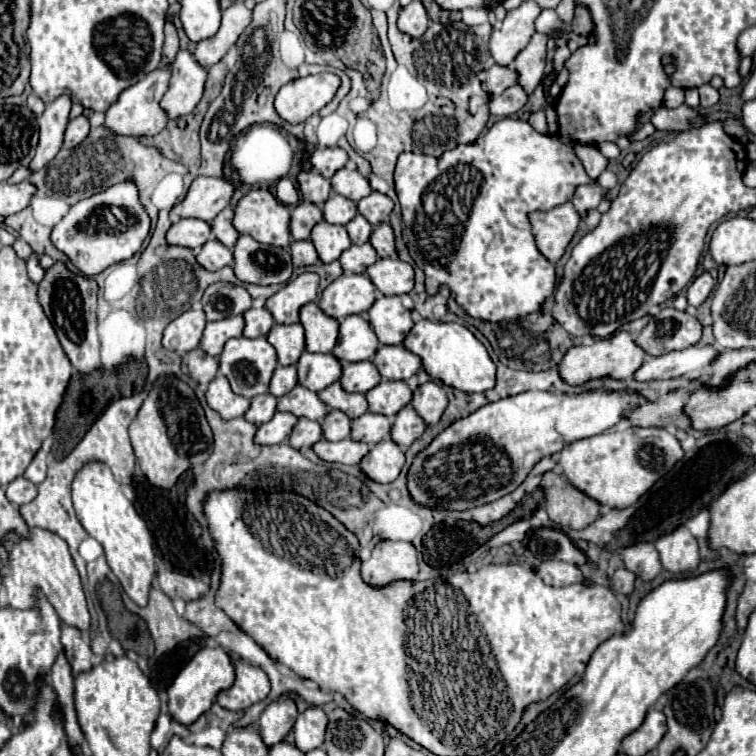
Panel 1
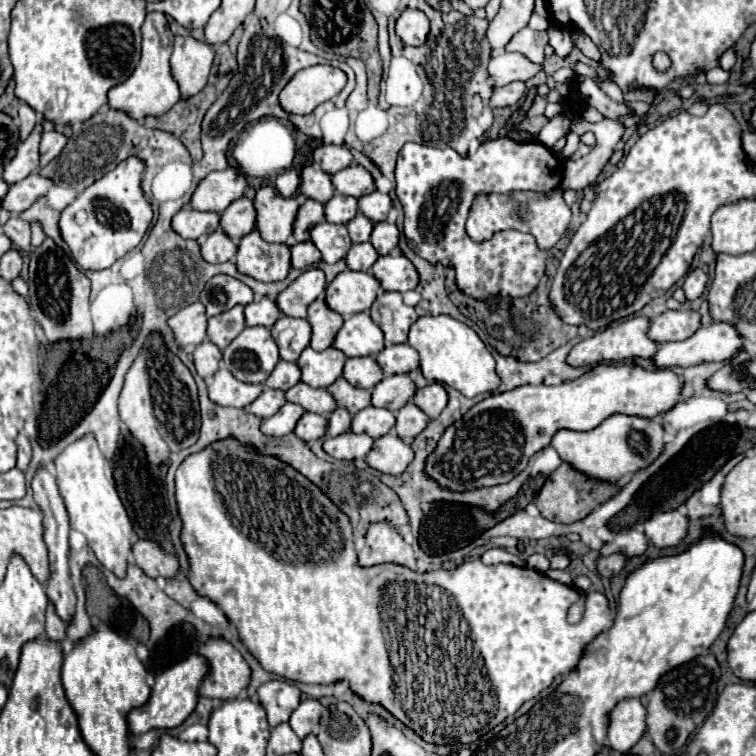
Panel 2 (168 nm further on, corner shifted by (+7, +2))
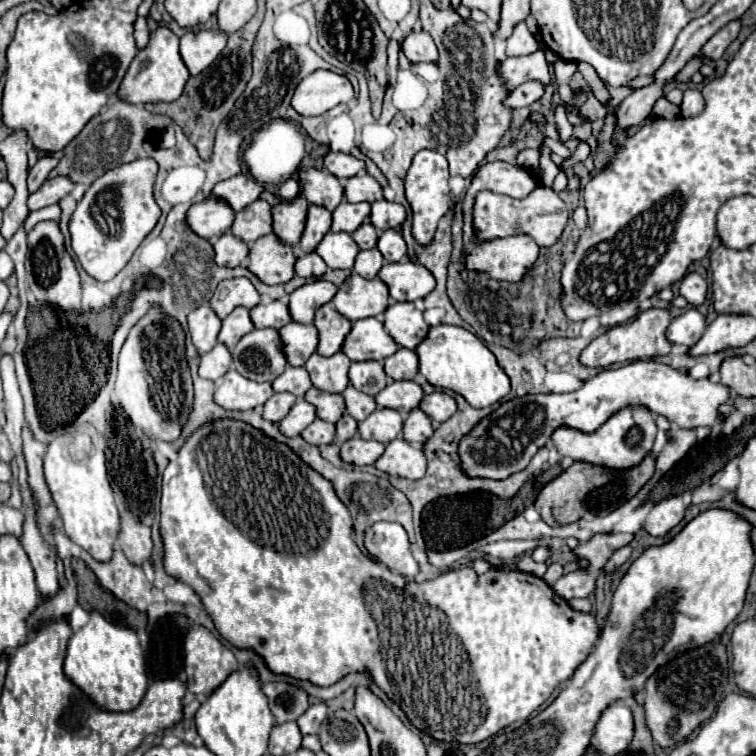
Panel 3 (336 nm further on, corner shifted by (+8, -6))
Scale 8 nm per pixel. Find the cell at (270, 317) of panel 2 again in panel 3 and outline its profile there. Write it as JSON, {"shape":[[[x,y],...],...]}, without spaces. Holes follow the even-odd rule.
{"shape":[[[273,300],[269,304],[257,304],[251,310],[251,320],[255,328],[283,328],[291,322],[289,306],[285,300]]]}

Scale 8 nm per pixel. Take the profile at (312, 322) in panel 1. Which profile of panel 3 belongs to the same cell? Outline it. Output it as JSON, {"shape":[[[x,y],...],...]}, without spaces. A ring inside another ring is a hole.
{"shape":[[[325,304],[315,314],[315,326],[319,330],[319,348],[321,356],[333,356],[341,350],[345,336],[351,330],[351,322],[341,316],[331,304]]]}

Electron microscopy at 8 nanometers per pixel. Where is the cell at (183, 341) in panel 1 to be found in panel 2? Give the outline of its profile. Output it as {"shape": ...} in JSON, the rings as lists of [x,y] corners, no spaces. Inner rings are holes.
{"shape":[[[194,302],[180,312],[176,312],[170,320],[168,326],[174,332],[176,344],[184,352],[192,352],[204,338],[206,338],[206,314],[204,314],[204,304]]]}

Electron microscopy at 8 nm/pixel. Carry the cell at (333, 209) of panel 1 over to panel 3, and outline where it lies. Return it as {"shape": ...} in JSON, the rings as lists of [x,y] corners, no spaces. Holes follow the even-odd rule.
{"shape":[[[343,200],[335,212],[333,212],[333,232],[347,232],[353,234],[367,218],[371,212],[371,204],[359,202],[359,204],[351,204],[347,200]]]}

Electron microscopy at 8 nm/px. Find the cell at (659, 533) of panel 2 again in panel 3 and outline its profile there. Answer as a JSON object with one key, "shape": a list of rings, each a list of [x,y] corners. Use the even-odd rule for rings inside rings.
{"shape":[[[671,496],[661,502],[657,502],[651,510],[651,514],[645,520],[645,530],[651,536],[665,536],[673,526],[677,526],[683,520],[685,504],[681,496]]]}

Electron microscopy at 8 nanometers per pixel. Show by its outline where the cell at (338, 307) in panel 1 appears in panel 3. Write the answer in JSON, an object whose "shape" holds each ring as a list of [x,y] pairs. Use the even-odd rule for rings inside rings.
{"shape":[[[351,272],[351,276],[339,286],[337,296],[333,298],[333,304],[337,312],[341,312],[351,322],[379,316],[389,306],[389,290],[387,284],[373,278],[361,278],[357,272]]]}

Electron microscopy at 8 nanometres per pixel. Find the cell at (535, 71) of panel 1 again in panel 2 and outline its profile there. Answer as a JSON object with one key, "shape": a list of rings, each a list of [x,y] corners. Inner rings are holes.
{"shape":[[[520,30],[510,42],[508,42],[508,52],[520,52],[534,64],[542,64],[544,60],[544,48],[548,44],[548,34],[538,32],[538,30]]]}

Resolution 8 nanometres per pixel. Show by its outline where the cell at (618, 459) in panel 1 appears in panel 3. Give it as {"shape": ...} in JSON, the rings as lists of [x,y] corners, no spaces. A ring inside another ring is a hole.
{"shape":[[[629,406],[619,412],[615,412],[605,424],[601,424],[595,432],[585,434],[581,430],[559,426],[551,440],[559,454],[571,456],[573,460],[585,460],[591,464],[605,464],[607,468],[631,468],[633,464],[639,464],[645,458],[645,452],[651,450],[653,440],[657,434],[653,412],[645,406]]]}

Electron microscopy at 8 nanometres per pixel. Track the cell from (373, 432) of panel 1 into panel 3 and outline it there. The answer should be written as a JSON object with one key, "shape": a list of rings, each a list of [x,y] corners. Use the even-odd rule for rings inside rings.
{"shape":[[[377,408],[367,420],[359,422],[361,438],[377,440],[383,444],[401,436],[401,430],[403,430],[403,418],[397,410],[391,408]]]}

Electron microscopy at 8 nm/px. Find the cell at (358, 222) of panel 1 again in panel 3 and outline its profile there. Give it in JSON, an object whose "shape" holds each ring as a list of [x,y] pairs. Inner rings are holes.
{"shape":[[[371,222],[361,224],[361,228],[357,228],[357,232],[353,232],[353,240],[359,244],[361,250],[369,250],[377,246],[377,228]]]}

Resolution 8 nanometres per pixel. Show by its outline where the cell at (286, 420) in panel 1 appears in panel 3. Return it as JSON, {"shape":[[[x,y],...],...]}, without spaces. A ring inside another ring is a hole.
{"shape":[[[297,398],[295,406],[291,408],[289,416],[285,416],[285,420],[279,422],[279,428],[285,436],[297,436],[301,434],[313,420],[317,418],[315,414],[315,406],[309,404],[307,400],[303,398]]]}

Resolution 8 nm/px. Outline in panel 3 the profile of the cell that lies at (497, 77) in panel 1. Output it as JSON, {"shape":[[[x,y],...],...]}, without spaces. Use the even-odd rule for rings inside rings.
{"shape":[[[543,46],[537,52],[533,52],[533,54],[507,58],[505,62],[499,64],[499,72],[513,86],[519,86],[519,84],[523,84],[527,80],[541,80],[543,84],[551,82]]]}

